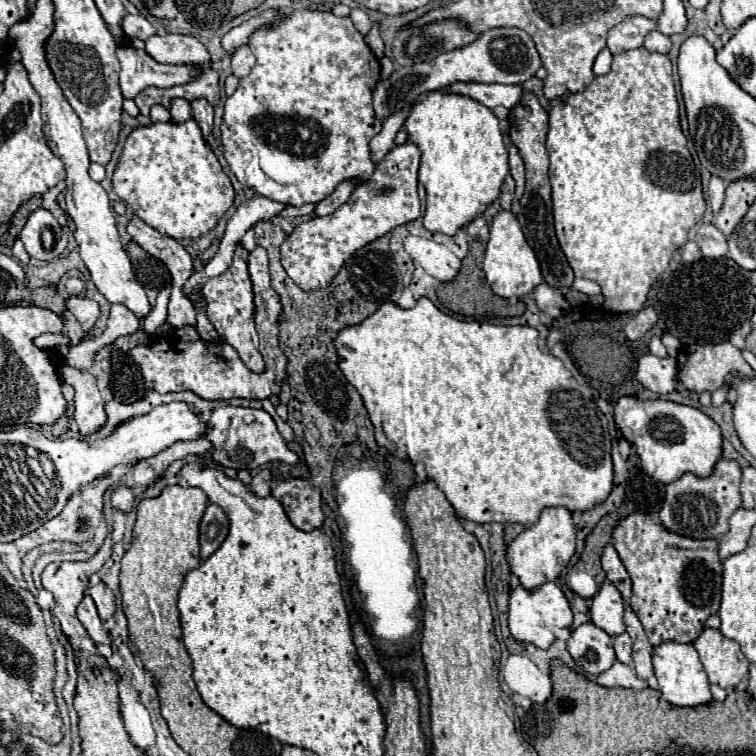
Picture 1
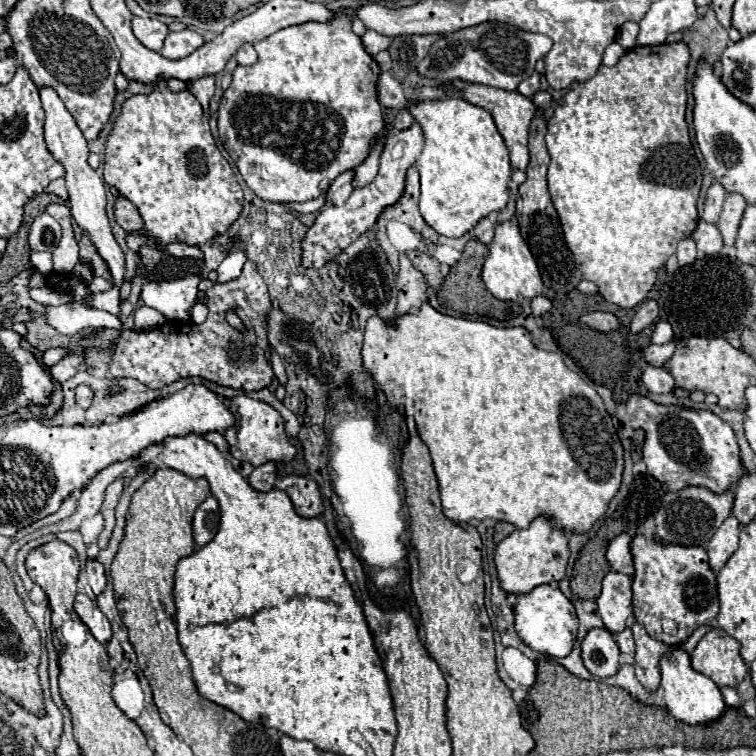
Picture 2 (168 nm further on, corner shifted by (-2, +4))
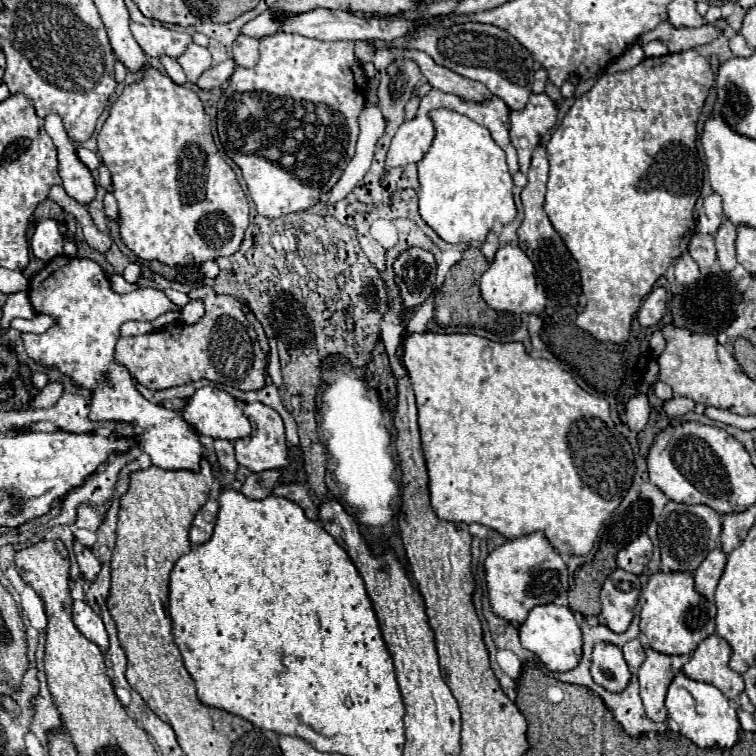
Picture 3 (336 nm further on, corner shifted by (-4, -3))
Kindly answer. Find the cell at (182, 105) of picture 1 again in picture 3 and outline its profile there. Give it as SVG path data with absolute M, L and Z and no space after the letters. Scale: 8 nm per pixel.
M162 56L162 58L160 58L160 62L162 62L162 66L164 66L166 74L172 78L172 82L176 82L176 84L186 84L186 74L184 74L182 66L176 62L176 58Z

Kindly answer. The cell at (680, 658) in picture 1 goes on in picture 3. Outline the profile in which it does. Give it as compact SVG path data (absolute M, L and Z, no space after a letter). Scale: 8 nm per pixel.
M684 672L676 674L676 678L668 688L666 710L672 716L672 720L678 724L680 732L700 748L706 748L706 746L732 748L738 740L740 722L730 700L716 686L706 682L696 682L688 678Z

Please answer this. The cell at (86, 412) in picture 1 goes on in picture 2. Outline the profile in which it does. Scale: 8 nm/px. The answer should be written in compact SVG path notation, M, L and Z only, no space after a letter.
M80 385L80 387L76 389L76 403L78 403L82 409L86 409L86 407L90 407L90 399L92 399L90 387Z

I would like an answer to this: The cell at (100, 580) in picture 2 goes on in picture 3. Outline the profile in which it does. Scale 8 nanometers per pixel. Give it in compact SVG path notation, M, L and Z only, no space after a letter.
M74 540L74 552L76 552L78 566L82 570L82 576L86 578L86 582L94 582L98 578L98 572L100 572L98 558L88 548L84 548L78 540Z

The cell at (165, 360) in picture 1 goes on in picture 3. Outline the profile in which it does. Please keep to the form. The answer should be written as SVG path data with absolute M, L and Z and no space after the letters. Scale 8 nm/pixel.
M200 286L188 296L192 300L200 298L206 306L206 314L198 324L176 324L144 336L120 338L114 354L116 364L128 368L132 378L136 378L148 390L166 390L196 382L200 378L244 392L264 388L268 364L266 354L262 352L256 330L252 330L240 302L230 294L216 294L210 286Z

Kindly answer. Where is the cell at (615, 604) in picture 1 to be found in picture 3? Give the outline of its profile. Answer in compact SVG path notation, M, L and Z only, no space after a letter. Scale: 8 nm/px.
M620 568L614 570L604 582L600 592L600 604L602 604L602 616L606 620L606 626L612 632L628 630L634 618L634 608L638 602L640 588L642 588L640 578Z

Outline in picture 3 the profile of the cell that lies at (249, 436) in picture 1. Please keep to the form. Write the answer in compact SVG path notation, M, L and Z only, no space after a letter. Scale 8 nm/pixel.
M254 402L254 404L246 404L244 416L252 424L252 434L248 434L246 438L238 438L234 442L238 464L248 468L250 472L264 472L264 470L288 466L290 458L288 458L288 448L286 448L286 438L284 438L284 422L280 414L266 404Z

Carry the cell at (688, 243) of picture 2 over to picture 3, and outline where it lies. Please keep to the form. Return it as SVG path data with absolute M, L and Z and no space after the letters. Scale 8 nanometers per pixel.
M684 252L680 258L676 258L674 274L676 274L676 282L682 286L694 284L700 278L700 270L688 252Z

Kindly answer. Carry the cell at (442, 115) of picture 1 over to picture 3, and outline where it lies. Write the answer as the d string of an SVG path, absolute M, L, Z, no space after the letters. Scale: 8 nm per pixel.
M432 110L430 120L434 122L436 136L426 152L426 156L418 162L418 207L422 220L448 244L470 244L484 242L486 234L492 230L492 224L498 220L508 224L516 218L516 206L512 198L512 176L508 172L504 150L492 140L490 130L482 124L476 124L468 116L462 116L452 110Z

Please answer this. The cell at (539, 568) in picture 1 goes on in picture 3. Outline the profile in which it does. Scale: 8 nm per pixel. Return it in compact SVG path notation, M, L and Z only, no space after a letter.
M534 532L528 536L506 540L500 548L488 554L484 568L492 610L508 622L522 624L534 606L554 602L560 594L568 590L566 564L560 558L560 554L552 548L544 532Z

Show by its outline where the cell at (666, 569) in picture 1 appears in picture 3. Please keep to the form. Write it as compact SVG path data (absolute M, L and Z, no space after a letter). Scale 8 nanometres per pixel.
M654 572L642 588L638 604L640 632L646 644L662 654L690 654L702 640L714 634L716 606L696 592L692 572Z

